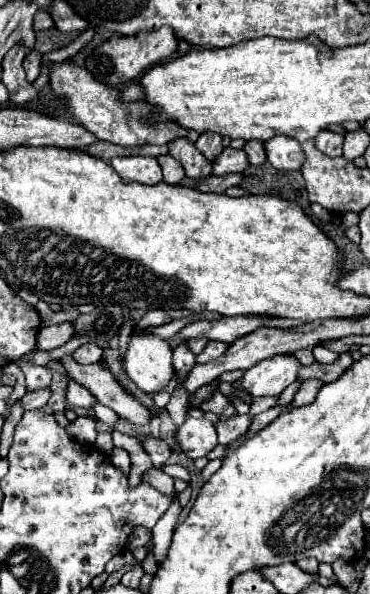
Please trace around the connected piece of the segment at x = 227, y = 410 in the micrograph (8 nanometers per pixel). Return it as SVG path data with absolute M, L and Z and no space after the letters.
M216 393L214 399L202 403L200 409L202 409L202 411L212 411L212 413L216 413L216 415L224 415L224 417L232 417L232 415L236 415L236 409L234 409L232 401L230 401L228 397L224 397L222 393Z

